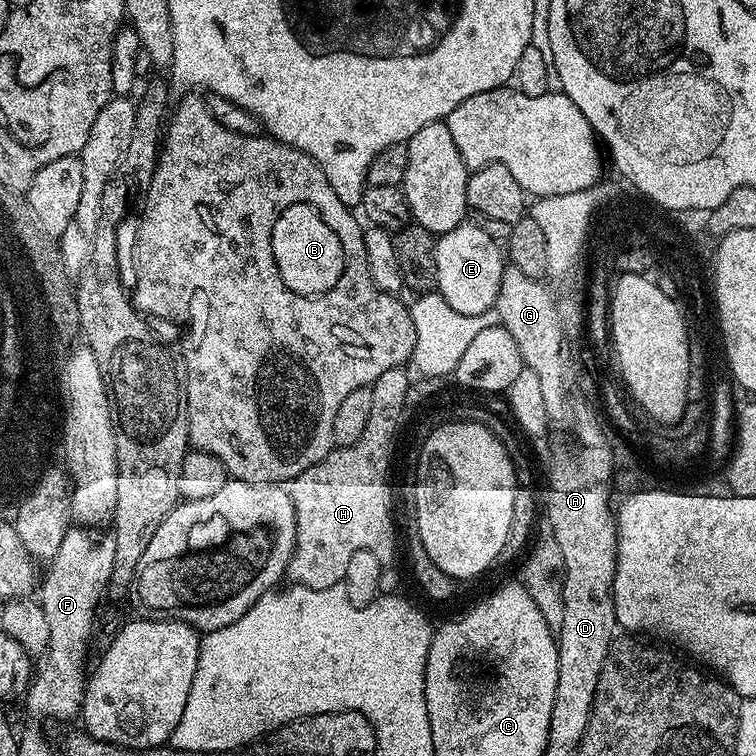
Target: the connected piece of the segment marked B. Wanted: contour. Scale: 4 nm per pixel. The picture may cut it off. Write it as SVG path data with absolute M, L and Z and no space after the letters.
M295 203L288 206L275 220L274 230L271 232L271 250L274 251L275 265L278 266L282 282L296 296L322 296L337 284L345 268L345 254L338 236L320 215L316 208L306 203Z

